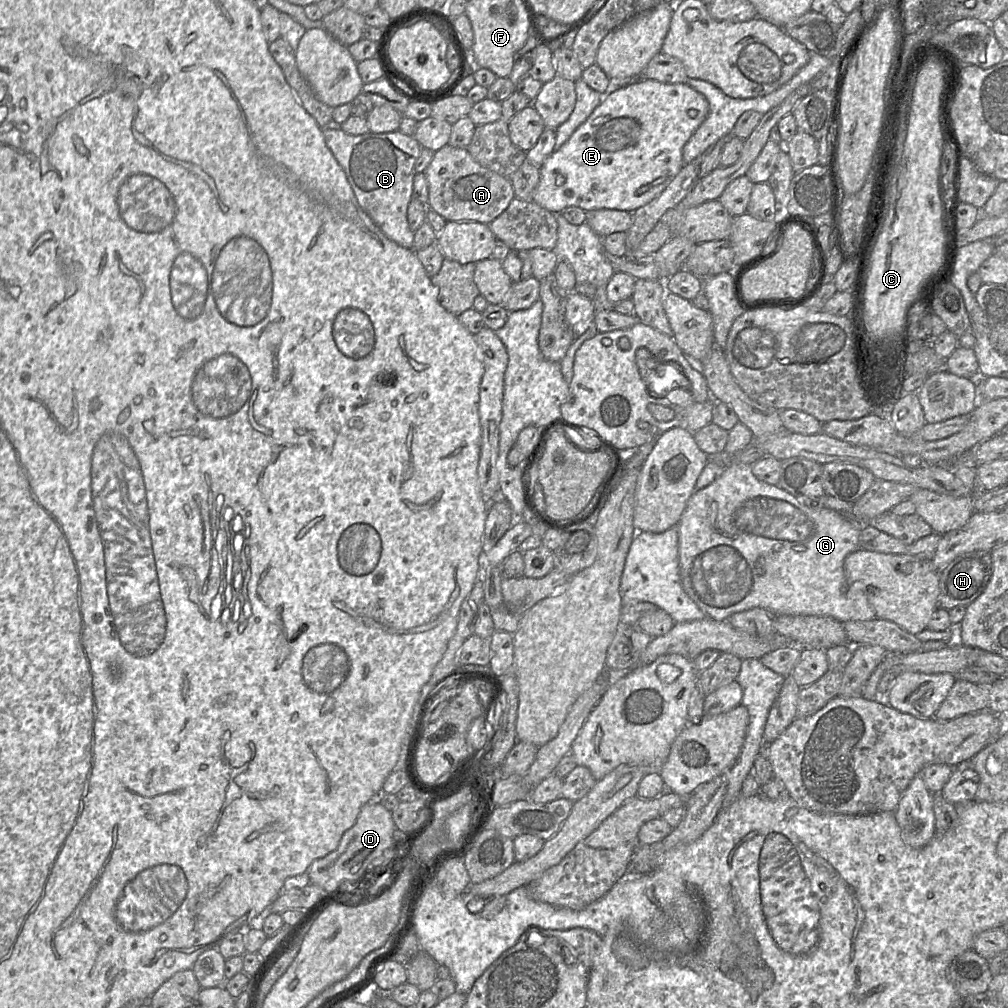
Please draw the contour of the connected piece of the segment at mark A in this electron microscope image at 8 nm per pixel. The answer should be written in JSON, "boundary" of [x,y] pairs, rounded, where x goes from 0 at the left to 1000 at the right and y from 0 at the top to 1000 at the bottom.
{"boundary":[[[446,143],[431,151],[429,160],[420,171],[425,180],[425,206],[442,219],[472,219],[487,221],[511,195],[505,177],[477,165],[466,154],[463,147]]]}

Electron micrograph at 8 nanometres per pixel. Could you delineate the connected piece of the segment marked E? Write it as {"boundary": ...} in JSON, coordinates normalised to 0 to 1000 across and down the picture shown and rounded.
{"boundary":[[[634,78],[607,86],[582,119],[538,162],[528,199],[547,211],[557,211],[566,204],[579,209],[608,207],[628,211],[651,196],[674,172],[679,164],[678,146],[702,112],[699,95],[681,82]]]}

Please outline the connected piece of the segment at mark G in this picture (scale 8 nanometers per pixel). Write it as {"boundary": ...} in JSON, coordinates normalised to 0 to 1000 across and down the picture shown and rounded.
{"boundary":[[[724,460],[714,466],[713,471],[705,480],[695,486],[688,487],[670,523],[673,525],[674,565],[678,584],[700,611],[707,615],[720,616],[726,609],[750,602],[758,603],[766,610],[823,611],[835,618],[844,615],[864,615],[869,612],[868,605],[858,588],[841,581],[837,566],[838,554],[853,545],[853,521],[825,505],[817,503],[809,506],[794,500],[789,492],[772,481],[761,480],[750,474],[746,468],[745,460]]]}

